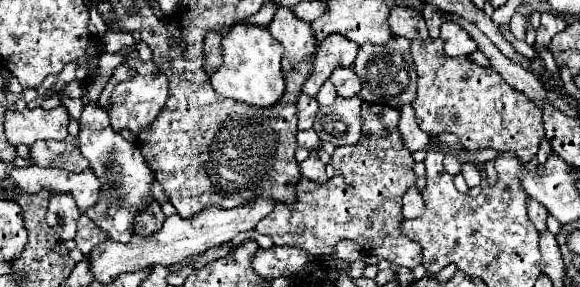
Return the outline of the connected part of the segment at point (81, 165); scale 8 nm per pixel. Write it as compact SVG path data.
M38 141L30 147L30 159L40 167L58 167L74 173L88 167L88 159L70 141Z

